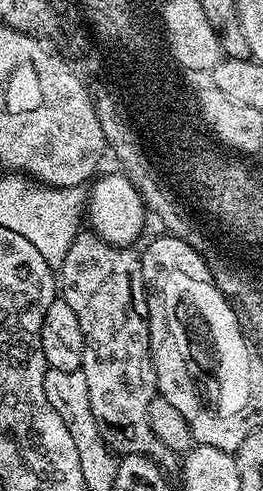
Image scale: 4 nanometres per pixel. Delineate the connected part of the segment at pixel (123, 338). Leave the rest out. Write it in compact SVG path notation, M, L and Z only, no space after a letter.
M80 231L73 239L73 243L65 255L65 263L57 270L57 285L61 290L62 301L69 303L69 308L77 314L77 323L81 323L81 335L83 336L82 371L85 375L85 384L89 386L89 407L93 411L93 419L97 423L105 443L116 455L136 453L142 457L148 457L150 461L154 461L164 470L171 471L171 468L174 465L176 468L177 465L176 454L171 453L169 447L165 447L165 443L161 443L161 439L157 439L157 435L153 435L153 427L149 427L149 403L153 403L157 390L155 387L155 368L151 362L151 336L149 335L149 315L147 314L147 291L143 284L143 259L138 252L134 253L135 251L131 247L111 245L93 231Z

